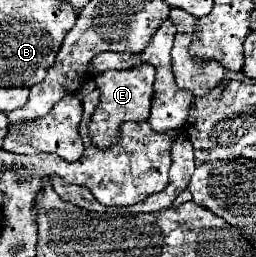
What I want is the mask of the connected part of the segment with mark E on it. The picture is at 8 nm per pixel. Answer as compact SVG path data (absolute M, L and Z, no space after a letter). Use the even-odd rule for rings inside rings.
M142 64L136 70L106 70L94 78L100 90L100 104L90 120L90 138L98 148L110 148L120 138L120 126L128 120L148 120L150 100L154 88L154 66Z

